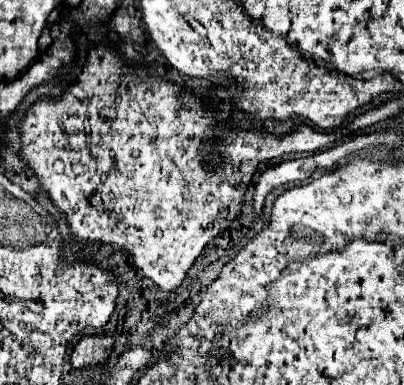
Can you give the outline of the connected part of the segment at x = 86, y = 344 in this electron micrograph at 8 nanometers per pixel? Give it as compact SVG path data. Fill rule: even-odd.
M83 336L71 354L73 368L87 366L105 366L113 348L113 340L91 340L91 336Z

